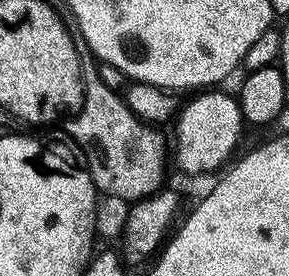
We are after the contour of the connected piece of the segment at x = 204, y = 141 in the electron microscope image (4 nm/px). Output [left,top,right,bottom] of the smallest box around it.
[174,89,246,175]

